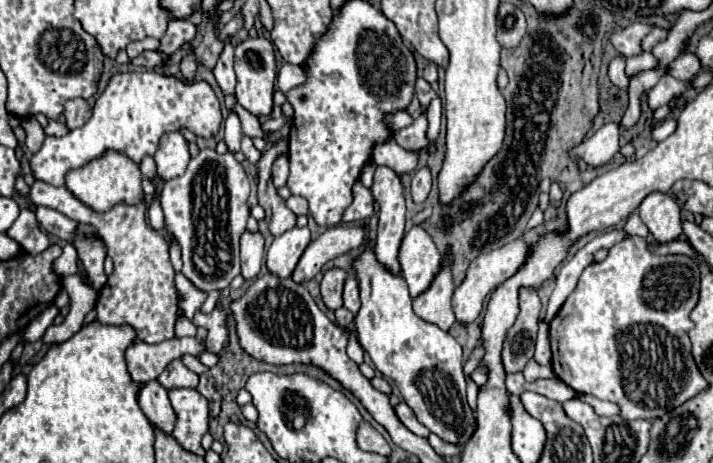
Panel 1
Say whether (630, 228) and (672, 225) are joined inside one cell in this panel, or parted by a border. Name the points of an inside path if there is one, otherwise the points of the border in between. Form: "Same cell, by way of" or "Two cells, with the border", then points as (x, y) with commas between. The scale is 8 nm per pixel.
Two cells, with the border (637, 211), (637, 213), (640, 215), (640, 218), (642, 219), (642, 222), (644, 222), (644, 224), (648, 227), (650, 234)

